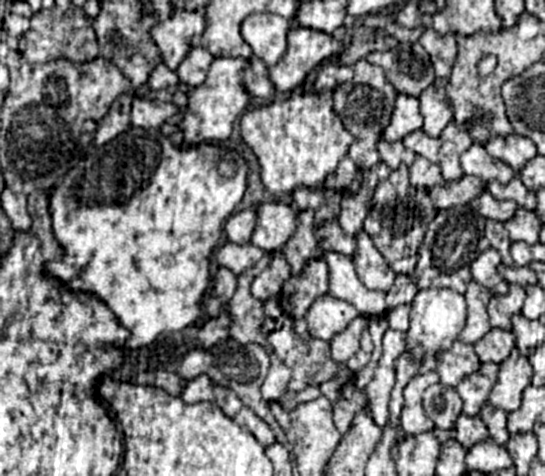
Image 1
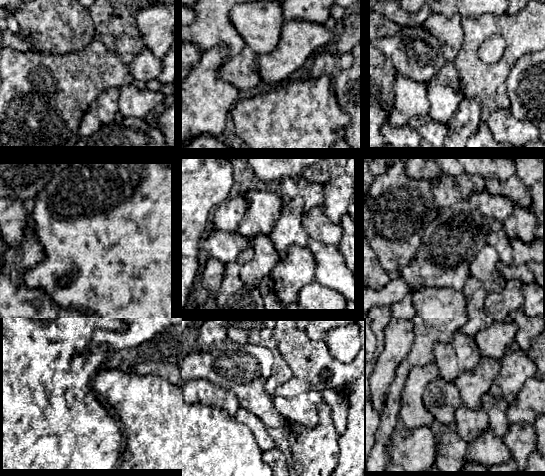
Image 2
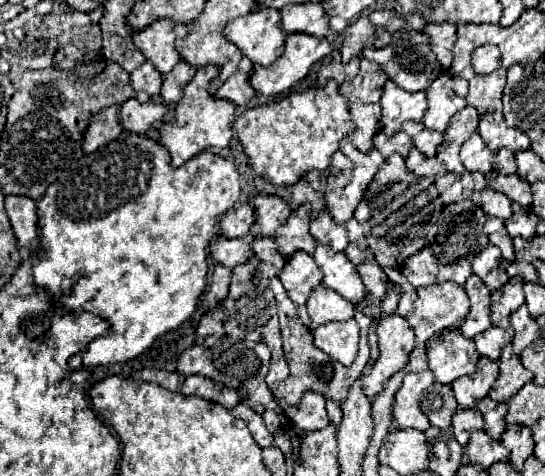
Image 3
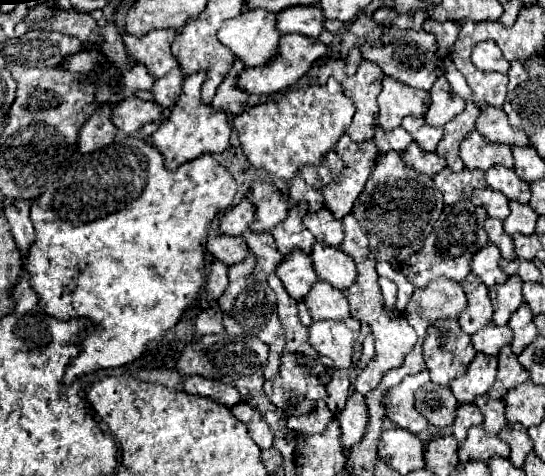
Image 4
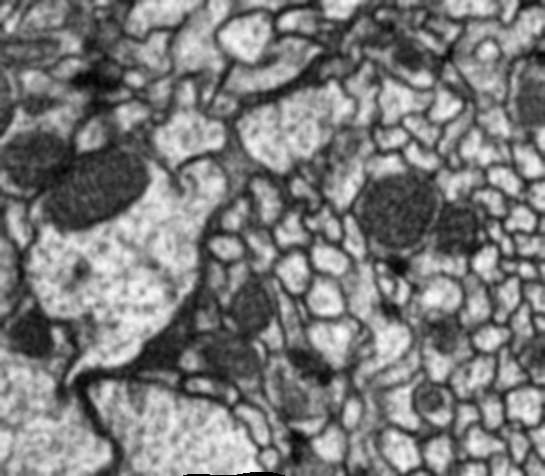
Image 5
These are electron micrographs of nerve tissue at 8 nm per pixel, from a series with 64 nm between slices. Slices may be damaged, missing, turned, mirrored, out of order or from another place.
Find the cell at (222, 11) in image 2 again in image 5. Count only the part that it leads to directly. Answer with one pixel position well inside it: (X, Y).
(193, 51)

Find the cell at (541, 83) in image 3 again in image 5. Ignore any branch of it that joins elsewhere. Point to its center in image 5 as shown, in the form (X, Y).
(540, 95)

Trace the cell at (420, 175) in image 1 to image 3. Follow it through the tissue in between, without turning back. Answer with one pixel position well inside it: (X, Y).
(430, 167)

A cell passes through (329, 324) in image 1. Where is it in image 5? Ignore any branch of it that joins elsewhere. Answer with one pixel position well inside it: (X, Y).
(323, 300)

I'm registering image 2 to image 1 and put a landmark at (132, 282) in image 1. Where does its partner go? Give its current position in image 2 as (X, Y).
(121, 286)

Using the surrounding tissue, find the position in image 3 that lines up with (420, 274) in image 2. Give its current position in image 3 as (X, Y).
(422, 274)

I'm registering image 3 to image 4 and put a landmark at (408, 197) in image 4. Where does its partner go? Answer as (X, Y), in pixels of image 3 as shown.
(408, 197)

